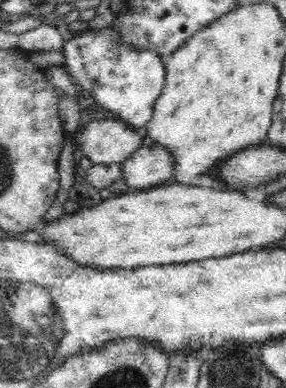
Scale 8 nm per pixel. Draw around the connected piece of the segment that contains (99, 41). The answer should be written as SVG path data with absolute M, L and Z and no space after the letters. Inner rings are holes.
M111 27L67 35L64 65L80 91L87 91L95 103L113 113L115 119L133 129L145 127L152 118L157 98L165 87L165 60L151 49L133 49L120 43Z

